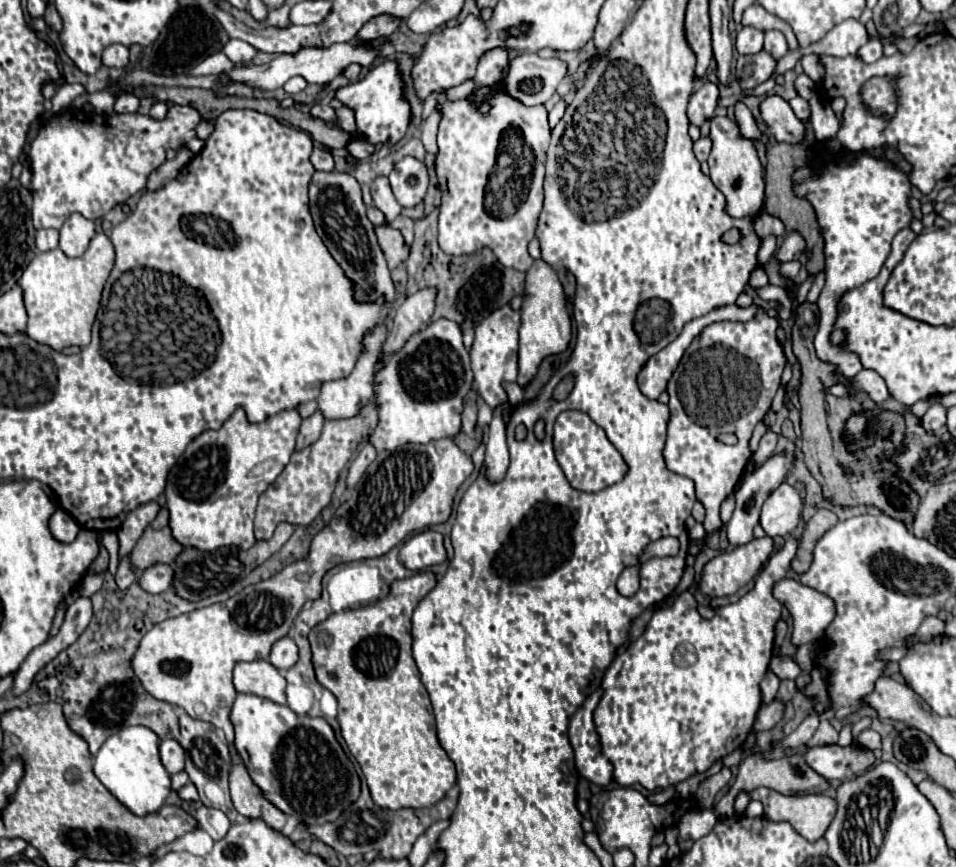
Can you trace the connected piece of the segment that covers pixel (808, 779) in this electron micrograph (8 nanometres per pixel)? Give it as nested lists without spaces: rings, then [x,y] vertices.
[[[799,753],[795,755],[785,755],[781,759],[763,759],[761,755],[751,755],[747,757],[741,765],[739,765],[739,773],[737,773],[737,779],[733,783],[733,787],[717,801],[714,807],[714,813],[717,819],[726,819],[734,817],[733,801],[735,797],[745,791],[745,793],[751,793],[753,789],[757,787],[767,787],[767,789],[773,789],[777,793],[783,793],[783,795],[811,795],[811,793],[823,793],[829,789],[829,781],[825,777],[821,777],[817,771],[813,771],[805,759],[801,759]]]

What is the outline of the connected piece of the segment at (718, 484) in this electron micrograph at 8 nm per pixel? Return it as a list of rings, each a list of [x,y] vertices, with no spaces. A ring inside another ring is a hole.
[[[759,309],[757,317],[739,323],[739,321],[719,321],[707,325],[699,337],[693,339],[693,343],[687,347],[679,367],[675,369],[673,377],[669,379],[667,393],[669,393],[669,409],[671,409],[671,419],[669,419],[669,429],[667,429],[667,443],[663,449],[663,459],[669,471],[689,477],[695,483],[697,489],[697,499],[705,505],[707,515],[703,521],[705,527],[705,539],[703,541],[691,541],[689,553],[699,555],[703,545],[707,543],[707,537],[717,533],[721,529],[721,519],[719,519],[719,507],[727,495],[733,493],[737,481],[741,479],[745,465],[751,459],[749,451],[749,439],[755,429],[755,425],[765,417],[765,413],[771,407],[771,401],[779,389],[781,383],[781,373],[787,365],[787,357],[783,351],[783,345],[777,339],[777,329],[779,321],[771,319],[765,309]],[[723,433],[735,433],[737,435],[737,445],[725,445],[717,437]]]

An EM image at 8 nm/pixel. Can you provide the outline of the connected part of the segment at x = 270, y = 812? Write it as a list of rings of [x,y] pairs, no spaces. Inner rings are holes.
[[[235,753],[231,757],[231,771],[229,771],[229,791],[231,791],[231,801],[233,807],[245,815],[245,817],[259,817],[265,819],[273,829],[281,831],[287,815],[277,809],[271,801],[265,799],[265,795],[261,793],[261,789],[253,783],[253,779],[247,773],[247,767],[243,763],[243,759],[239,757],[239,753]]]

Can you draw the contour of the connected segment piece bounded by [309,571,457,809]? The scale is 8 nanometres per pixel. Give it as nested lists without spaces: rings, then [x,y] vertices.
[[[431,571],[415,573],[413,577],[395,581],[385,599],[353,611],[335,613],[309,633],[317,681],[337,697],[341,735],[361,765],[373,801],[385,809],[432,806],[445,797],[457,780],[455,765],[439,745],[433,707],[411,655],[411,615],[435,583],[437,579]]]

